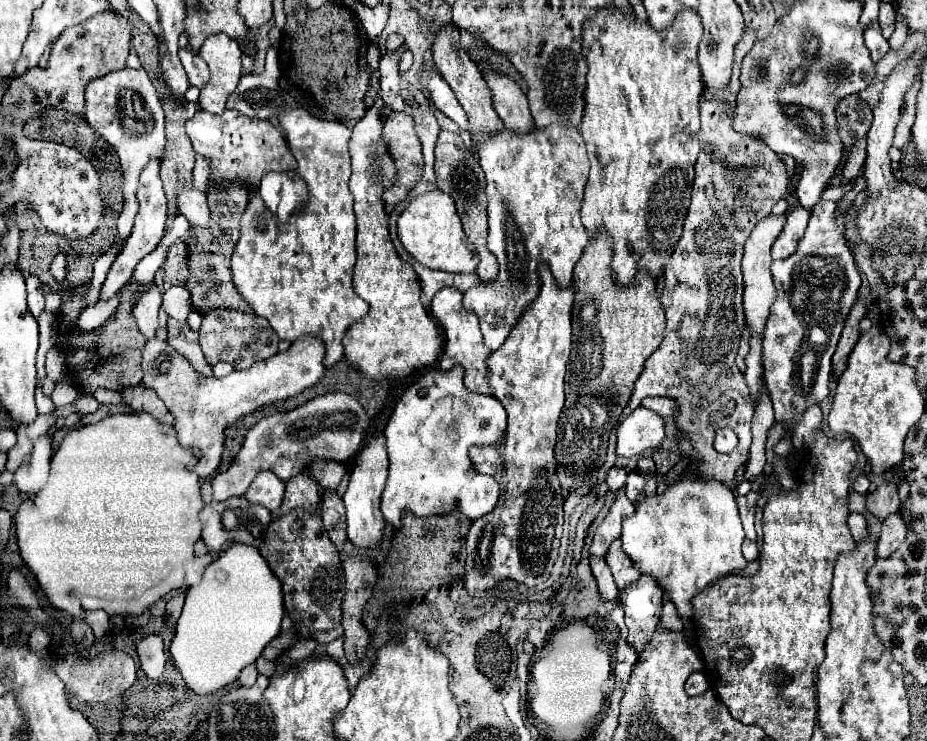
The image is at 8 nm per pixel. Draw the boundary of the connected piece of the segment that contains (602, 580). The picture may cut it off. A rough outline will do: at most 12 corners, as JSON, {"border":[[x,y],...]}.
{"border":[[590,556],[592,572],[604,600],[614,600],[618,588],[604,558]]}

